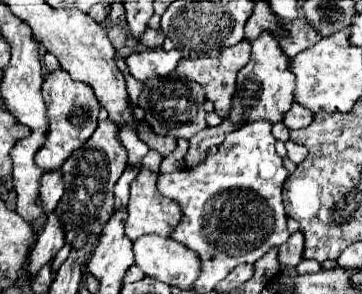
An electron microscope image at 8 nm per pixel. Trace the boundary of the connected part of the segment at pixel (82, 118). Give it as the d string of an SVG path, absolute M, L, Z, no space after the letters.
M62 69L50 73L44 79L42 97L44 97L46 115L48 115L48 135L46 135L46 143L36 153L36 165L44 173L50 173L50 171L58 171L64 165L64 161L70 157L70 153L82 147L82 143L86 143L90 135L96 131L100 103L94 91L90 91L86 83L72 81L70 75L66 75L66 71Z

